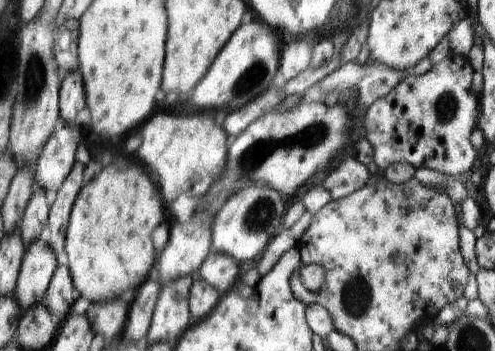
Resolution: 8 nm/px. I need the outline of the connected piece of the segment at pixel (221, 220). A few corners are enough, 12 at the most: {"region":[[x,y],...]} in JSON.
{"region":[[241,187],[212,218],[209,254],[263,258],[281,234],[275,189]]}

